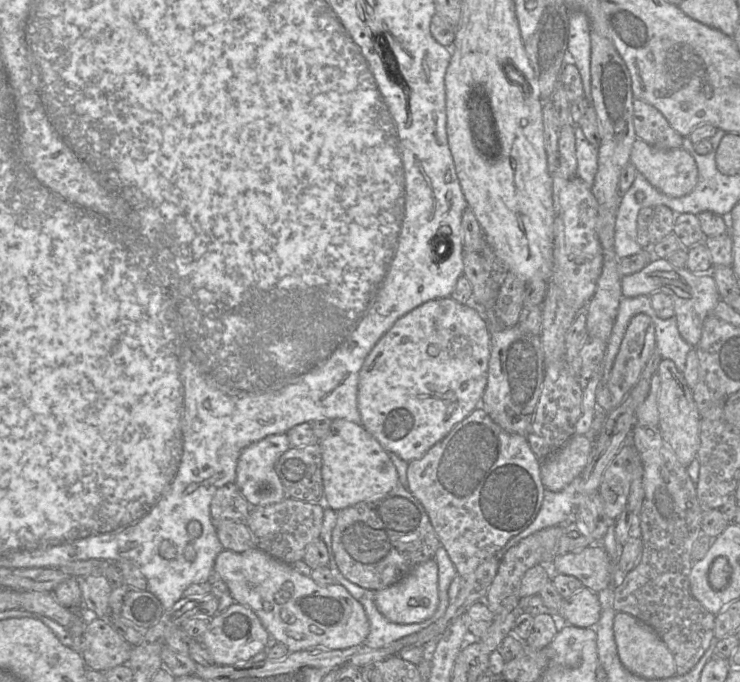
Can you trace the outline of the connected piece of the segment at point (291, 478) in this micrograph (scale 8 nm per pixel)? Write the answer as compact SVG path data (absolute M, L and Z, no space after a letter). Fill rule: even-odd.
M313 443L291 447L275 464L287 497L318 504L325 495L322 478L322 449Z

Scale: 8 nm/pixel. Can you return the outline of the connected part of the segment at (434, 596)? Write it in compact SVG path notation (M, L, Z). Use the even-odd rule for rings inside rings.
M435 558L417 565L397 583L375 591L374 600L380 613L391 622L412 624L430 619L439 604L438 565Z

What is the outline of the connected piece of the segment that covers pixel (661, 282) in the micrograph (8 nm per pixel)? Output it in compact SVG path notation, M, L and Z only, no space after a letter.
M654 258L639 272L621 278L621 292L623 297L650 296L657 291L664 292L671 297L679 333L688 344L695 347L702 335L704 319L721 300L711 273L692 273L686 267L679 268L671 265L666 258Z

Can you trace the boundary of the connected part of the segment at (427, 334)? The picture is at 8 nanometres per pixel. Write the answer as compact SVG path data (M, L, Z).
M451 297L418 306L381 337L362 365L358 390L361 425L387 452L394 452L407 462L421 457L480 405L489 357L488 323L475 306L461 304Z

